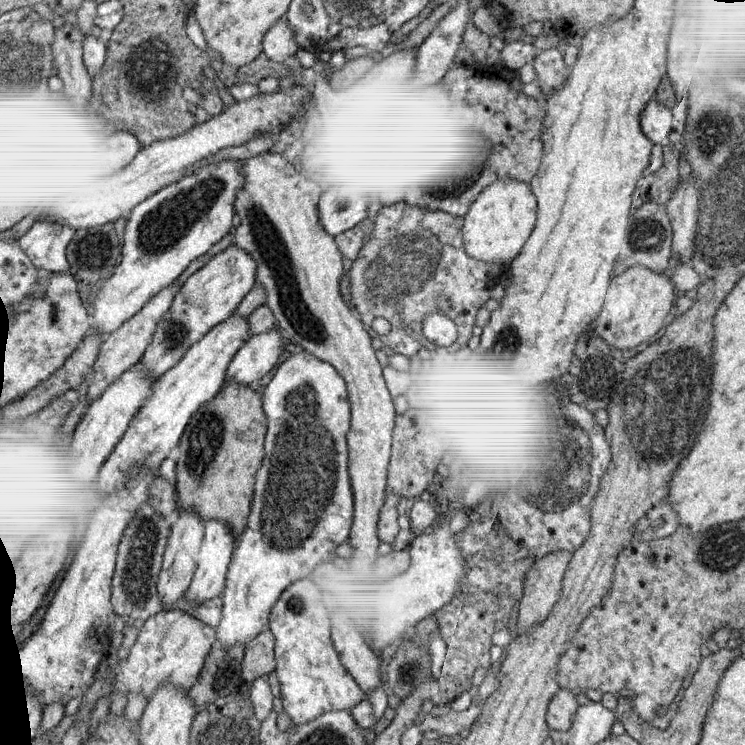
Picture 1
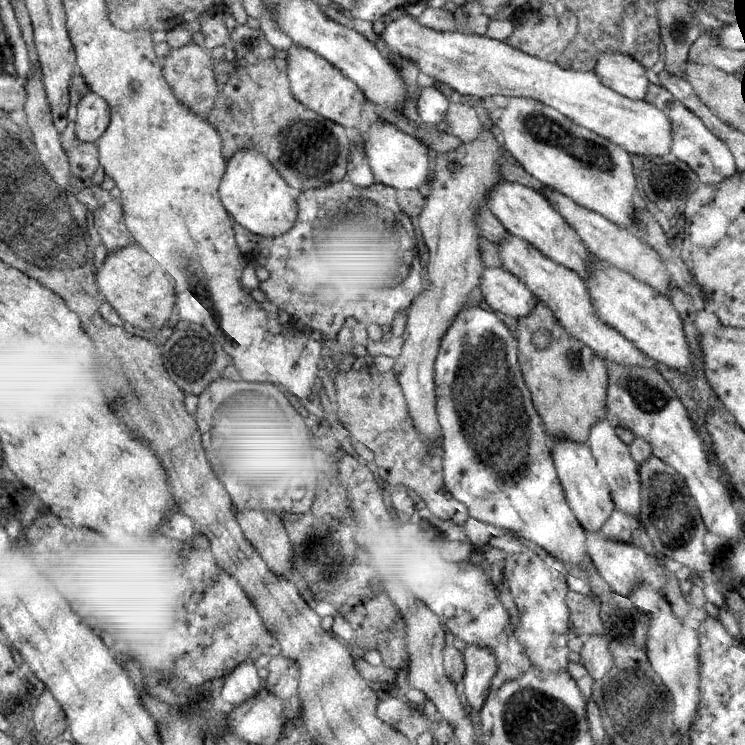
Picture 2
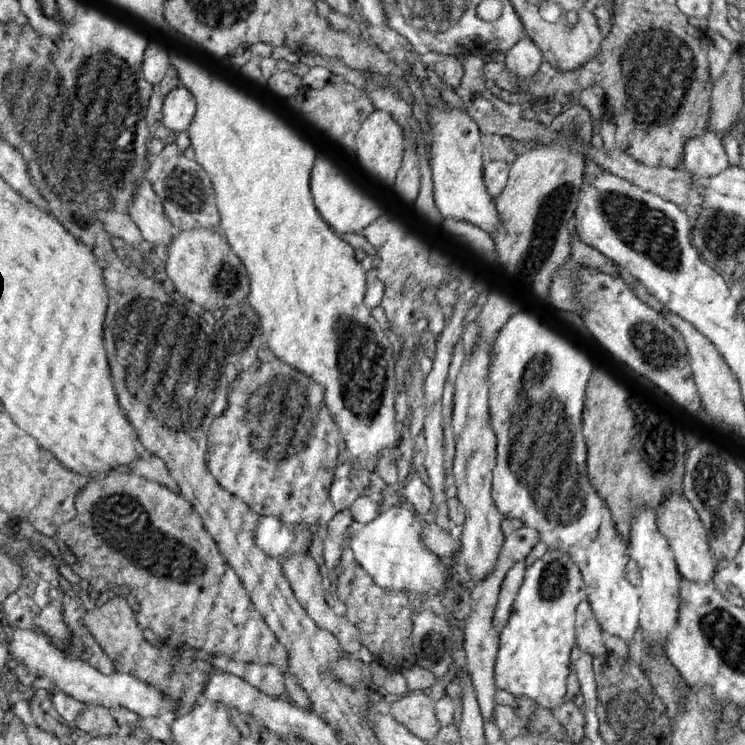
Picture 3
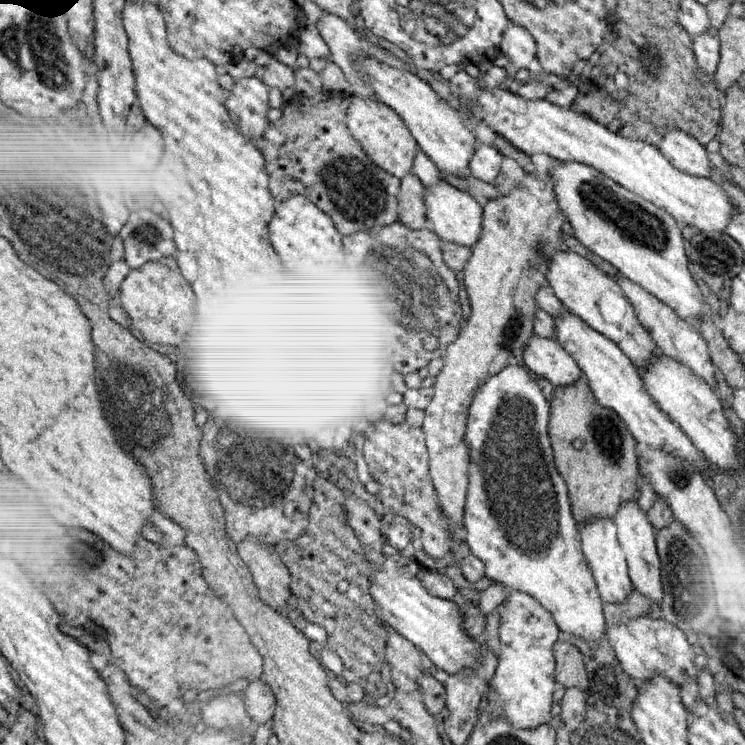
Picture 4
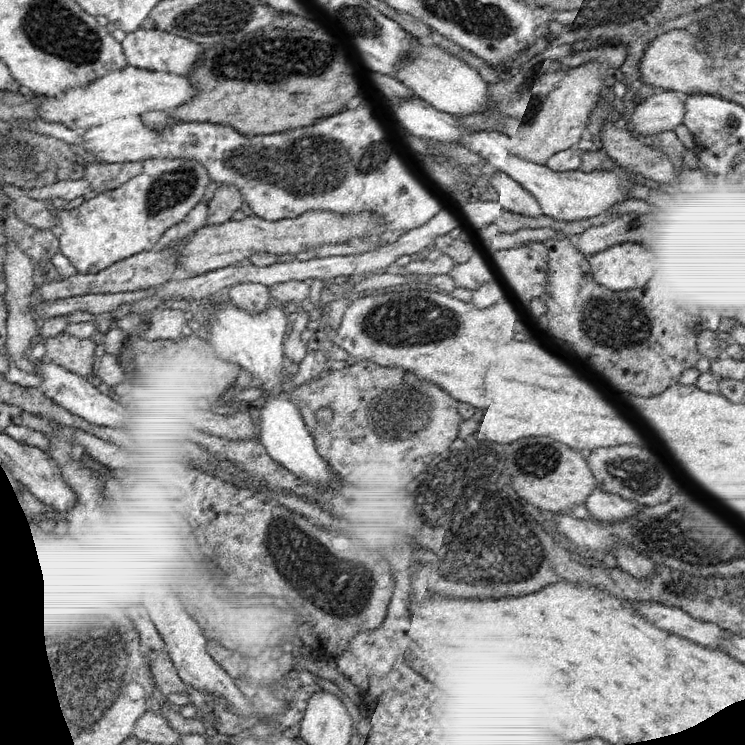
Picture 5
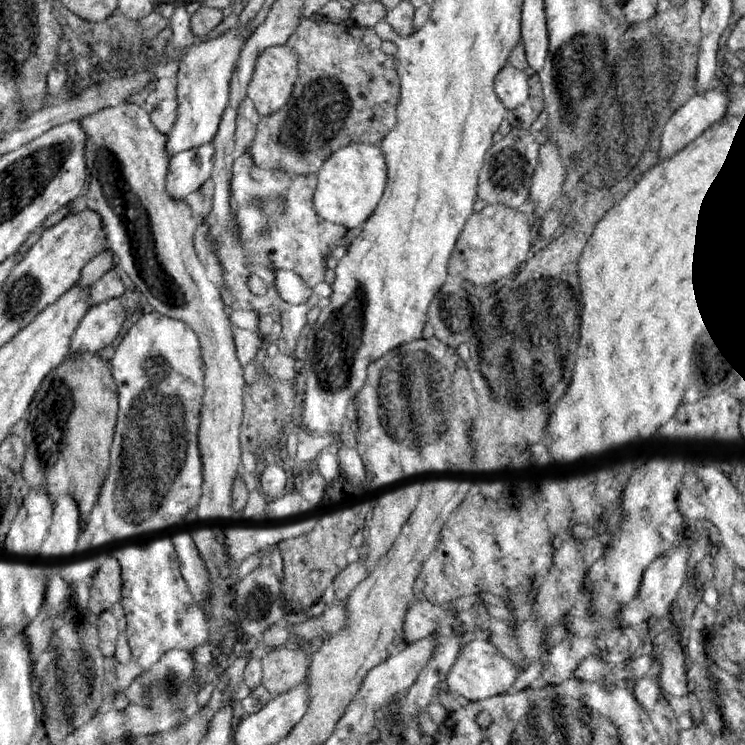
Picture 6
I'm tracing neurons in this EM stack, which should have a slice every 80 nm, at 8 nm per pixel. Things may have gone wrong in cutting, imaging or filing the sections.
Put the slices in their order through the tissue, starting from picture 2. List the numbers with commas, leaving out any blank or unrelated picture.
2, 4, 1, 6, 3, 5

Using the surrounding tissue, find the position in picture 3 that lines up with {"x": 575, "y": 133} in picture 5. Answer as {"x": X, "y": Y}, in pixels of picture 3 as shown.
{"x": 521, "y": 160}

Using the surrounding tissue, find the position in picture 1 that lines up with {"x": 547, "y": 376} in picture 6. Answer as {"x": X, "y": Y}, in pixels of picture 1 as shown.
{"x": 684, "y": 435}

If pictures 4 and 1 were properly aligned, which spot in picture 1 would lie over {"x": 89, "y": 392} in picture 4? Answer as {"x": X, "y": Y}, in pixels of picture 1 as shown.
{"x": 713, "y": 387}

